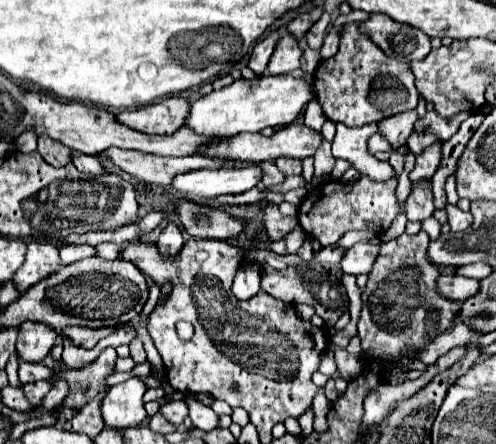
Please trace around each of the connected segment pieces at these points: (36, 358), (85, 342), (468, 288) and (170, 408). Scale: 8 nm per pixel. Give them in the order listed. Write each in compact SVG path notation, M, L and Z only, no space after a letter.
M26 321L20 325L18 331L18 341L16 341L16 353L20 361L26 363L42 363L48 355L50 349L56 343L58 333L44 323L32 323Z
M66 327L60 331L60 337L68 337L76 347L82 349L90 349L94 347L102 337L106 337L112 329L104 327L104 329L90 329L90 327Z
M440 275L438 289L446 299L466 301L480 291L480 283L478 279L470 279L462 275Z
M186 401L166 403L166 405L160 409L160 413L162 413L170 423L180 425L180 423L186 419L186 415L188 415L188 405L186 405Z

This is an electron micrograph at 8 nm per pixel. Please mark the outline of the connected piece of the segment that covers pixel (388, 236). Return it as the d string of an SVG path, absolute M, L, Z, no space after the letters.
M402 211L393 221L392 225L380 235L382 242L388 242L402 235L405 232L407 222L405 211Z

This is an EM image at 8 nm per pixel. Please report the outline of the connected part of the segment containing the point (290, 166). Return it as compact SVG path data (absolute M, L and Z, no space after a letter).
M276 159L276 167L286 175L300 175L300 159Z

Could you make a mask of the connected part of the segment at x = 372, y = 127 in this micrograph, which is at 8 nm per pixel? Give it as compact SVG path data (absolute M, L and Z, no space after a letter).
M342 123L336 125L336 137L332 141L332 155L336 159L346 159L352 163L354 169L358 169L362 175L368 175L376 181L386 181L394 177L394 171L388 163L378 161L372 157L366 149L366 141L376 133L378 125L370 123L366 127L346 127Z

